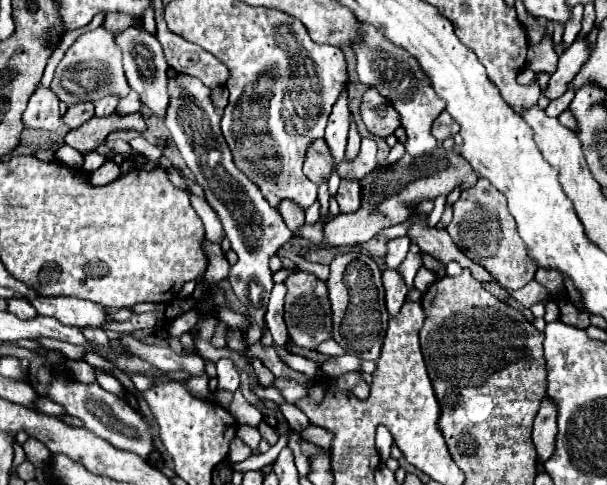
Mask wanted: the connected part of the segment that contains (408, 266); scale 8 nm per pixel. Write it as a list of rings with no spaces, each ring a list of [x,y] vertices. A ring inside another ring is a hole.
[[[411,244],[406,259],[398,267],[398,271],[404,277],[408,289],[414,289],[414,278],[419,268],[423,266],[421,255],[420,248],[417,245]]]

